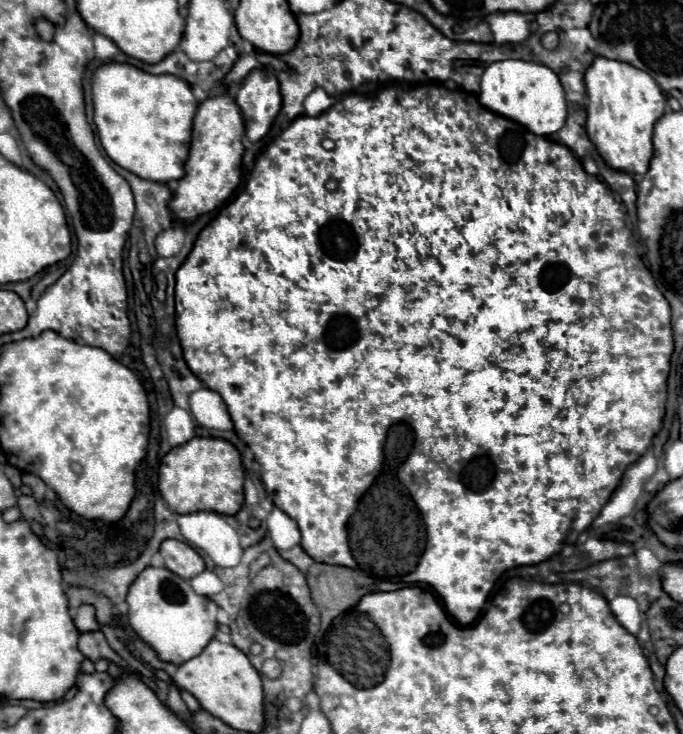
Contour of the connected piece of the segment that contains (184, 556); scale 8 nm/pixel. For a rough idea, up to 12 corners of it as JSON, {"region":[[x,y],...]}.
{"region":[[182,541],[160,545],[166,569],[192,579],[204,571],[204,559]]}

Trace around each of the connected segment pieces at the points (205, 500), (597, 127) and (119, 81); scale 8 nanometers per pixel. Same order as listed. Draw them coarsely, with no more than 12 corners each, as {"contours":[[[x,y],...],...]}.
{"contours":[[[194,437],[160,461],[178,513],[234,515],[244,467],[224,439]],[[604,57],[586,69],[586,131],[614,169],[644,175],[662,89]],[[128,63],[92,75],[106,155],[184,177],[198,101]]]}

